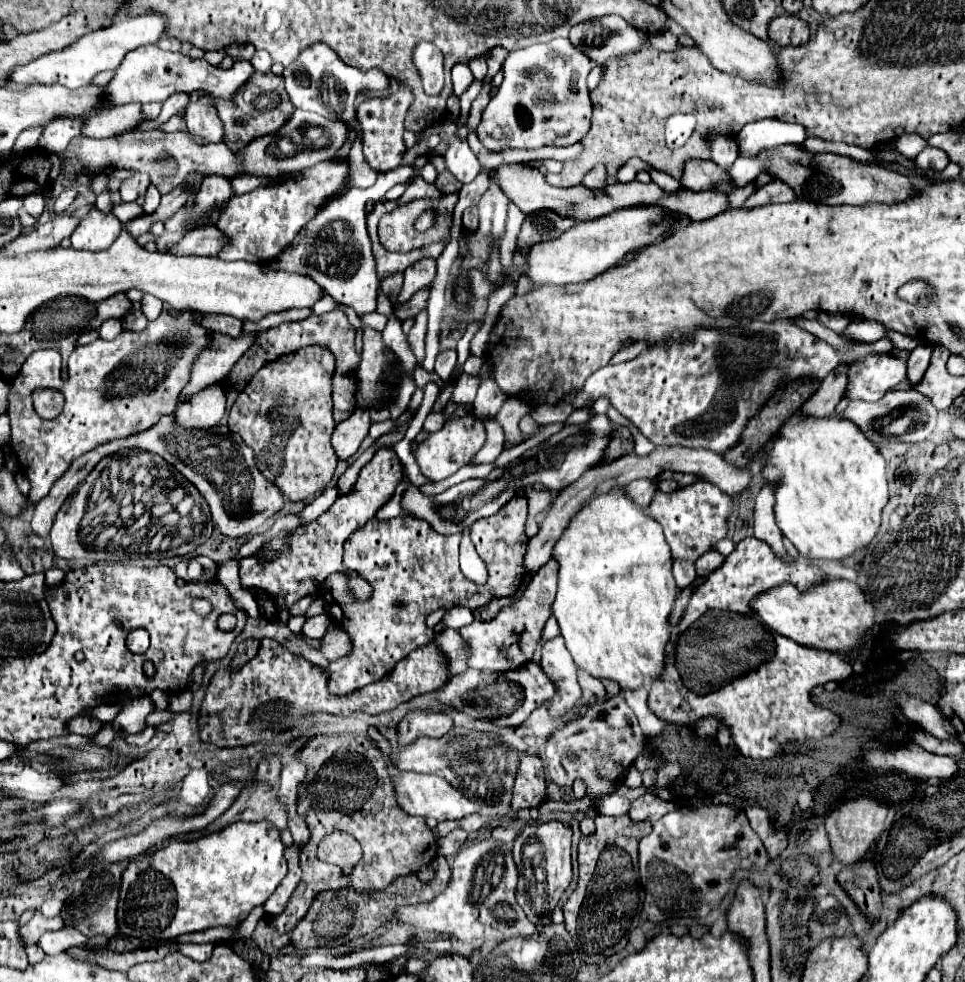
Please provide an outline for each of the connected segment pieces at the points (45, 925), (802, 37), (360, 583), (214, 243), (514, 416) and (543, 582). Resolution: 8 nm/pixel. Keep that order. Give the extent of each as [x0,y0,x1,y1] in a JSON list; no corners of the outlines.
[[20,911,64,945],[770,15,810,45],[346,571,372,601],[166,225,222,255],[496,399,528,449],[460,559,556,673]]

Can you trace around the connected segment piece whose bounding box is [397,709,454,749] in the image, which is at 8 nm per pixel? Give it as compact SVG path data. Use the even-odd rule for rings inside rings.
M410 711L402 721L400 721L400 730L398 732L397 747L402 749L404 745L409 745L421 736L434 733L434 737L446 735L454 727L454 721L448 713L444 711ZM404 729L404 731L402 731ZM418 729L418 731L416 731ZM416 731L416 733L414 733Z

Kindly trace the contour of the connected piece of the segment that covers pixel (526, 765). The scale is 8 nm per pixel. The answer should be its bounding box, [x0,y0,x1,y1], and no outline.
[512,759,546,811]

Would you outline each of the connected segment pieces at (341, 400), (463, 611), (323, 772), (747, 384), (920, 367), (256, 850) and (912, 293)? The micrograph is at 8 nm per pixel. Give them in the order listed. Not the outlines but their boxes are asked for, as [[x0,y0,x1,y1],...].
[[232,309,360,423],[442,606,474,629],[274,733,438,933],[530,321,842,455],[908,343,932,383],[118,821,286,941],[898,281,934,303]]

